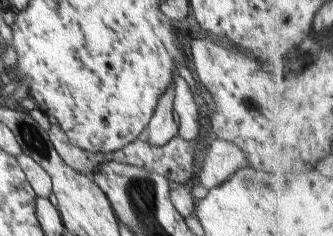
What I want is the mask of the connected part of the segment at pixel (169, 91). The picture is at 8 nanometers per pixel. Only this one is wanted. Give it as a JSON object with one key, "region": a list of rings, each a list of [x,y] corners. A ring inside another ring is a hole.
{"region":[[[175,84],[170,85],[160,96],[152,118],[144,132],[146,142],[160,147],[180,135],[181,128],[174,121],[173,102],[175,99]]]}

